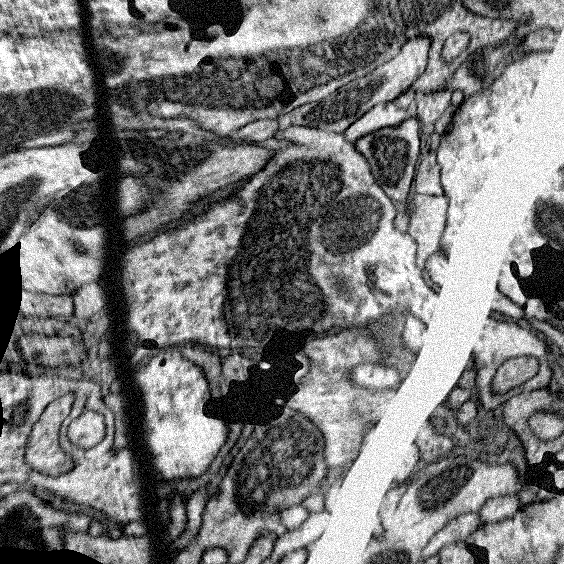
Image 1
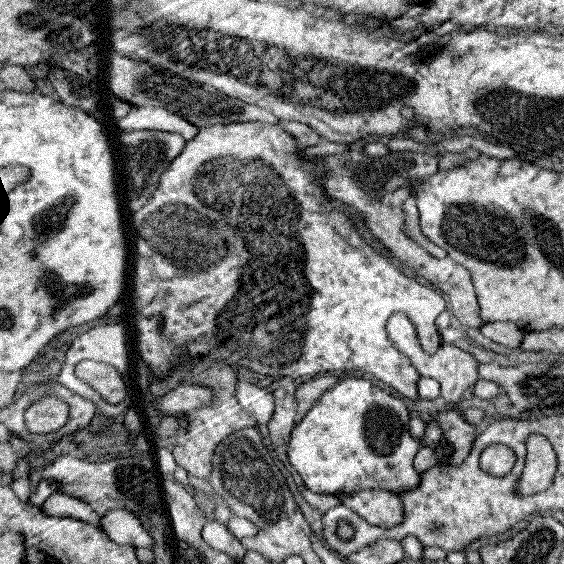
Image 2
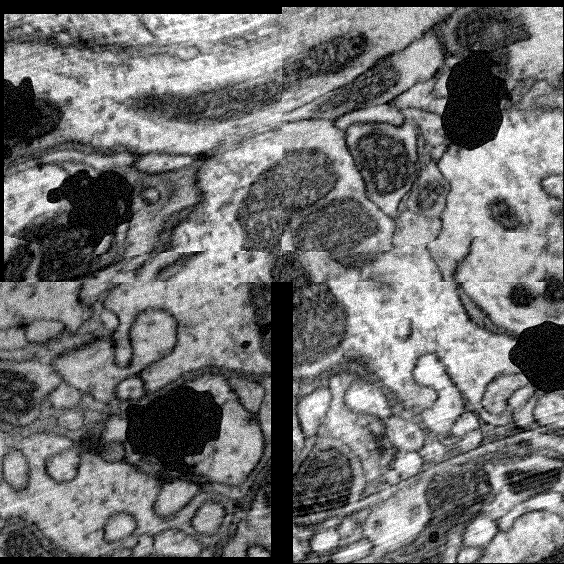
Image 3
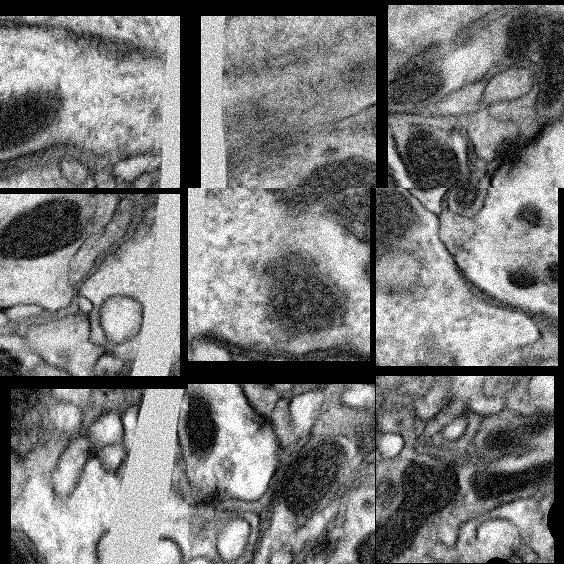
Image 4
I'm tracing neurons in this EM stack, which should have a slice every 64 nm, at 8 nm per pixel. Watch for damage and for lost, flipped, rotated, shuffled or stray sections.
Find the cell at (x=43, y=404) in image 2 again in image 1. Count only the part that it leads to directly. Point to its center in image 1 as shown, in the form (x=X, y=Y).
(x=548, y=426)

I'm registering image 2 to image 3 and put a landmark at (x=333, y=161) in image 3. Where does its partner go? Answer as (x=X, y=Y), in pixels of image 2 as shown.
(x=196, y=164)

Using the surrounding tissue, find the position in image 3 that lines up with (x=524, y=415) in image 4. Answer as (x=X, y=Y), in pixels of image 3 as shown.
(x=540, y=426)

